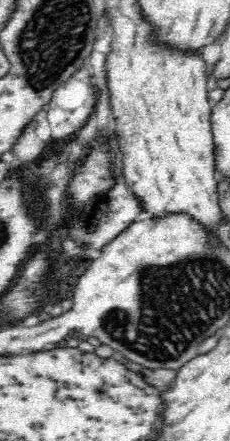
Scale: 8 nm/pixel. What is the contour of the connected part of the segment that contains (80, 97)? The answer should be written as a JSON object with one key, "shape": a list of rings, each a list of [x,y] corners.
{"shape":[[[81,67],[77,74],[53,91],[45,108],[51,139],[63,141],[79,131],[93,114],[97,89],[91,85],[90,78],[87,70]]]}

